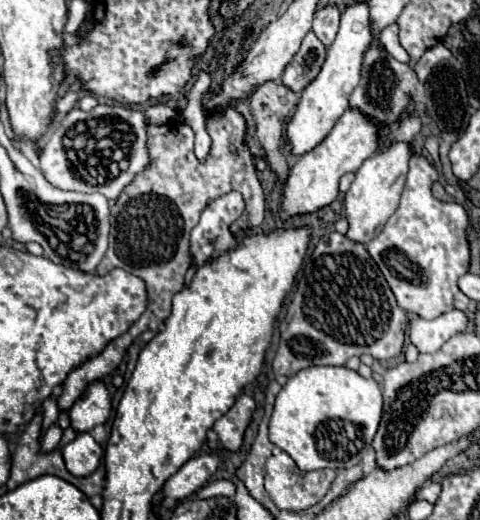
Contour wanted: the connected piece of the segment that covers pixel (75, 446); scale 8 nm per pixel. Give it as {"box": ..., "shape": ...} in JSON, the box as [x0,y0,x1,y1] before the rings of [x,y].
{"box":[64,433,102,477],"shape":[[[78,433],[74,441],[70,441],[64,449],[64,461],[66,461],[66,469],[74,475],[74,477],[86,477],[90,473],[94,473],[100,465],[102,459],[102,447],[94,441],[94,437],[90,433]]]}

